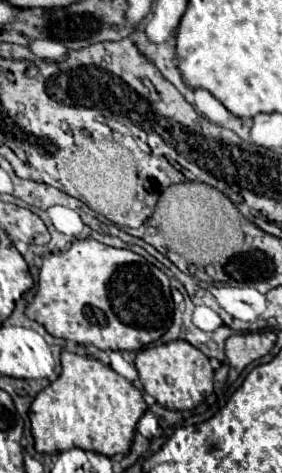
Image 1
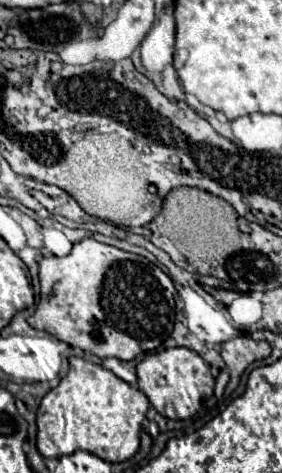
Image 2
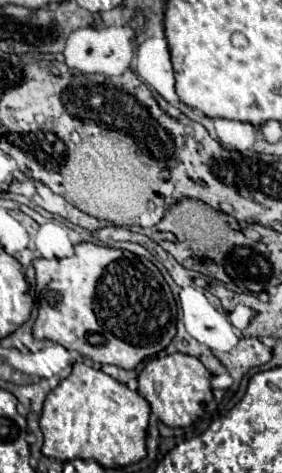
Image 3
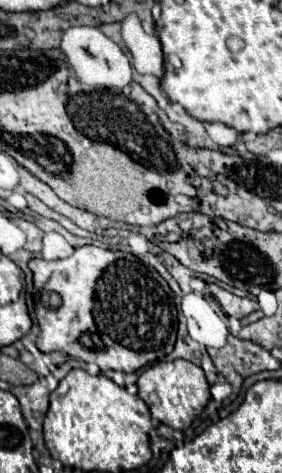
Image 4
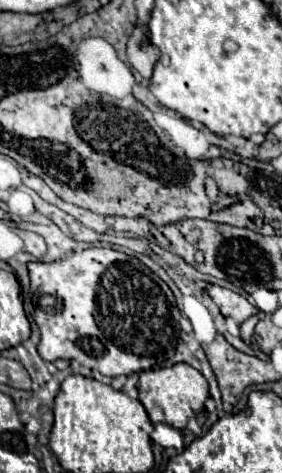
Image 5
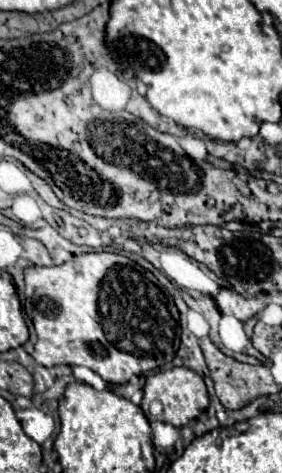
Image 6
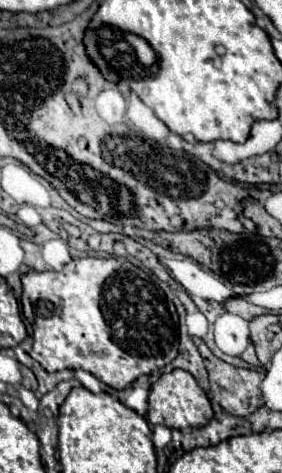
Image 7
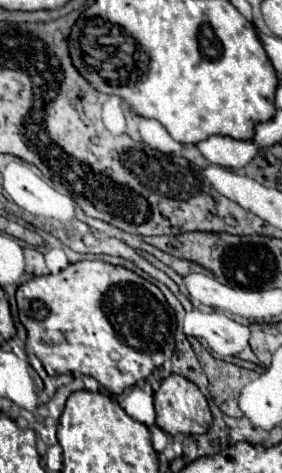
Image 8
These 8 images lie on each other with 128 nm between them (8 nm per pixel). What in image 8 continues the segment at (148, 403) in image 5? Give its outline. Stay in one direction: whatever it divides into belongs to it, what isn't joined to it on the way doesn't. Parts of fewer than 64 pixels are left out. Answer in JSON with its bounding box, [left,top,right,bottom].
[154,374,212,436]

